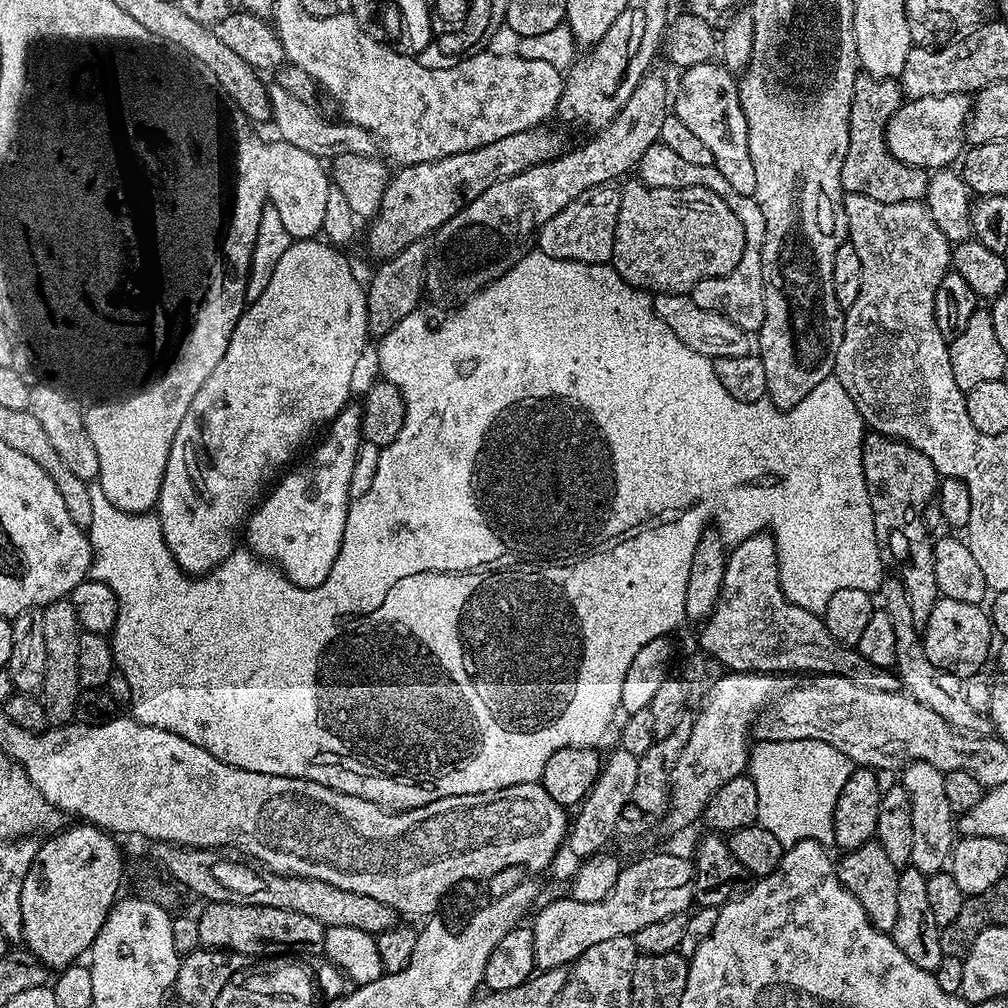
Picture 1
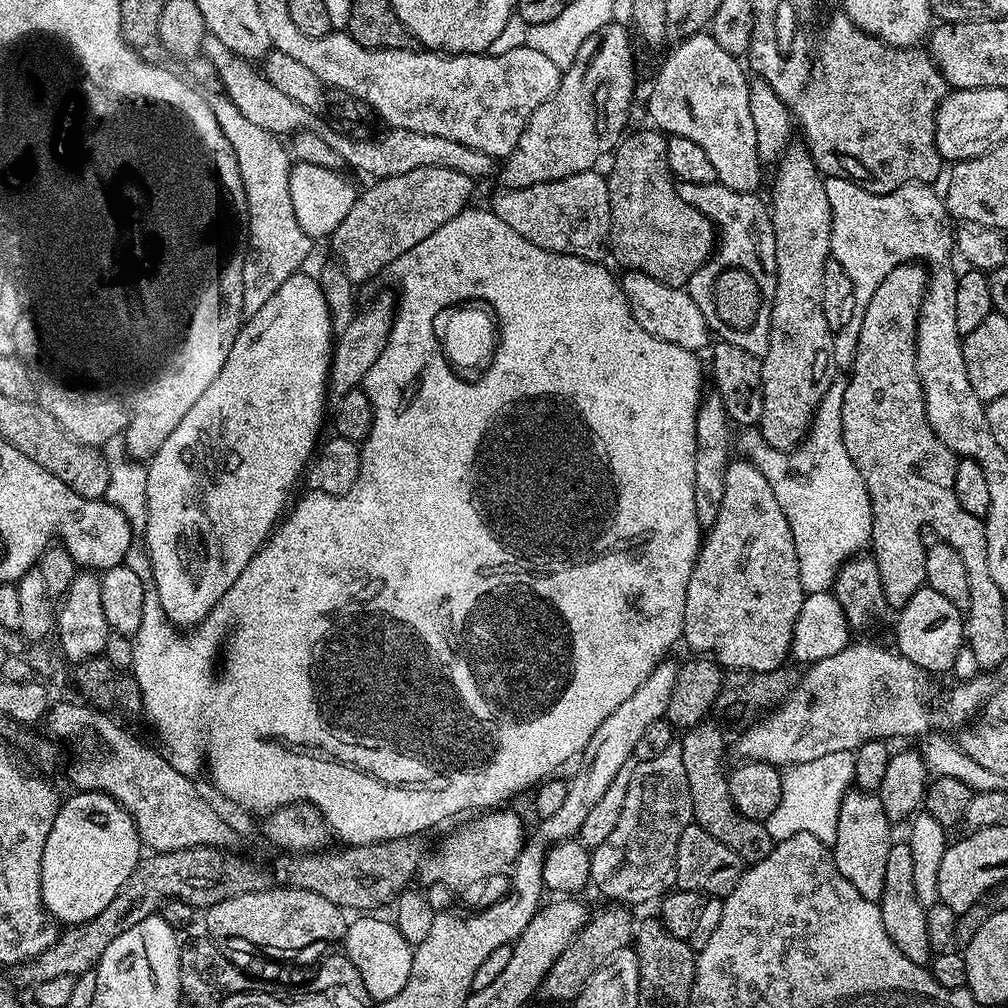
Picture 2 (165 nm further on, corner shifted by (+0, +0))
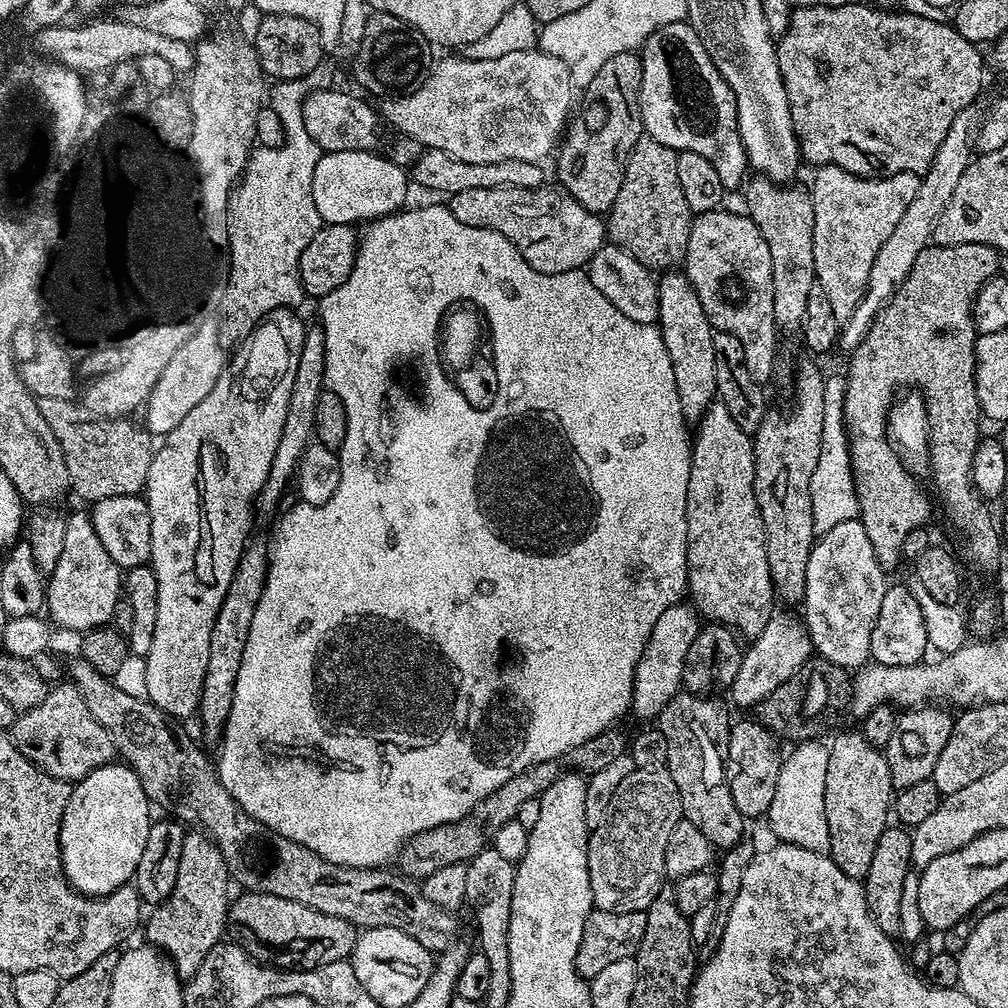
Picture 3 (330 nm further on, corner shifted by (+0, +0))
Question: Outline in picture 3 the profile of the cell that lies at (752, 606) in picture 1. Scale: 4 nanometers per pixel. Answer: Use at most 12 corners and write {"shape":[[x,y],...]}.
{"shape":[[713,402],[686,494],[690,597],[762,634],[778,600],[753,437]]}

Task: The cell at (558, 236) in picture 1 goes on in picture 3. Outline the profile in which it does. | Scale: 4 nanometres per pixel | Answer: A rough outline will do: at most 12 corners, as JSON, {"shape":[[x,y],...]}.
{"shape":[[559,186],[451,193],[542,274],[583,269],[606,224]]}

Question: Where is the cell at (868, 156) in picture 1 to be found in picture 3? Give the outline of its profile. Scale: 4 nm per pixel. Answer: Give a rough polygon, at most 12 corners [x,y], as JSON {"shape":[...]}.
{"shape":[[793,7],[800,155],[928,171],[986,56],[951,23]]}

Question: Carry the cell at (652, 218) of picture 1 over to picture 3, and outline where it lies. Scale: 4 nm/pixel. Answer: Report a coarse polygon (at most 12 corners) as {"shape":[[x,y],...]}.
{"shape":[[641,138],[606,236],[650,270],[683,265],[693,212],[677,152]]}

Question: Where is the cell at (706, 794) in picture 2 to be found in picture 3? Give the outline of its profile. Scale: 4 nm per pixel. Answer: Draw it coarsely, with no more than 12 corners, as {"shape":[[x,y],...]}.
{"shape":[[681,690],[661,711],[666,771],[689,820],[727,850],[730,798],[728,712]]}

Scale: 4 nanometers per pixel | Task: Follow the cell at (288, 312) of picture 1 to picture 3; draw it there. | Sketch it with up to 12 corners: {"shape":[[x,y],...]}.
{"shape":[[279,308],[150,462],[146,699],[200,706],[306,324]]}

